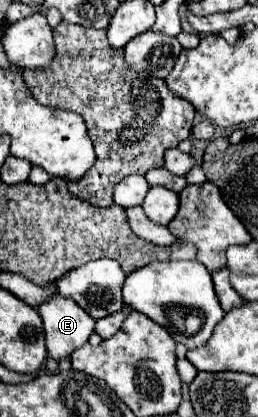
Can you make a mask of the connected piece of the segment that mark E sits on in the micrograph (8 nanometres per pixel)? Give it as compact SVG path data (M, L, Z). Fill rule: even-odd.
M58 292L36 310L44 322L48 354L56 360L68 358L76 348L84 346L94 332L96 322L76 302Z

